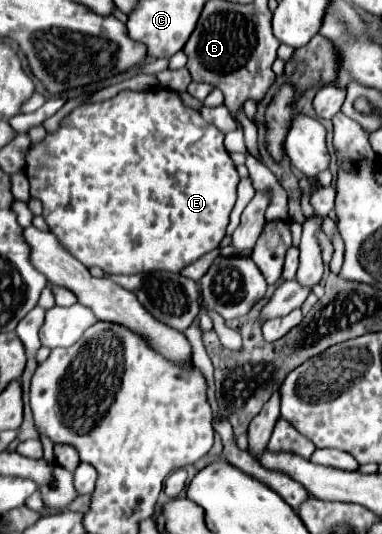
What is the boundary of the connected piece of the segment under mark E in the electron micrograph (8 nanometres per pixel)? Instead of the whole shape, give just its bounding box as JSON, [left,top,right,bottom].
[25,88,239,274]

